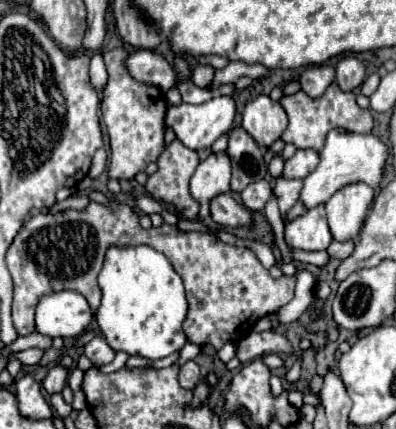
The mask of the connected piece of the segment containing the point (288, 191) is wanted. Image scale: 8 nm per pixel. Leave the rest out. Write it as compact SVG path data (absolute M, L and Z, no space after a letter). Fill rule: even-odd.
M278 177L276 179L274 195L278 199L278 205L280 205L280 213L282 215L298 201L300 189L302 189L302 181L300 179L286 179L286 177Z

